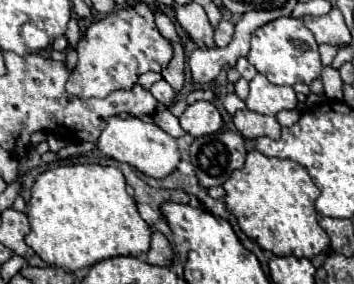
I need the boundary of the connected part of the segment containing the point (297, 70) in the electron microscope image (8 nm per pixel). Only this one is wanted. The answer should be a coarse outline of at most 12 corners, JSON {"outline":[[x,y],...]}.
{"outline":[[300,18],[254,32],[248,62],[272,84],[310,84],[322,70]]}

